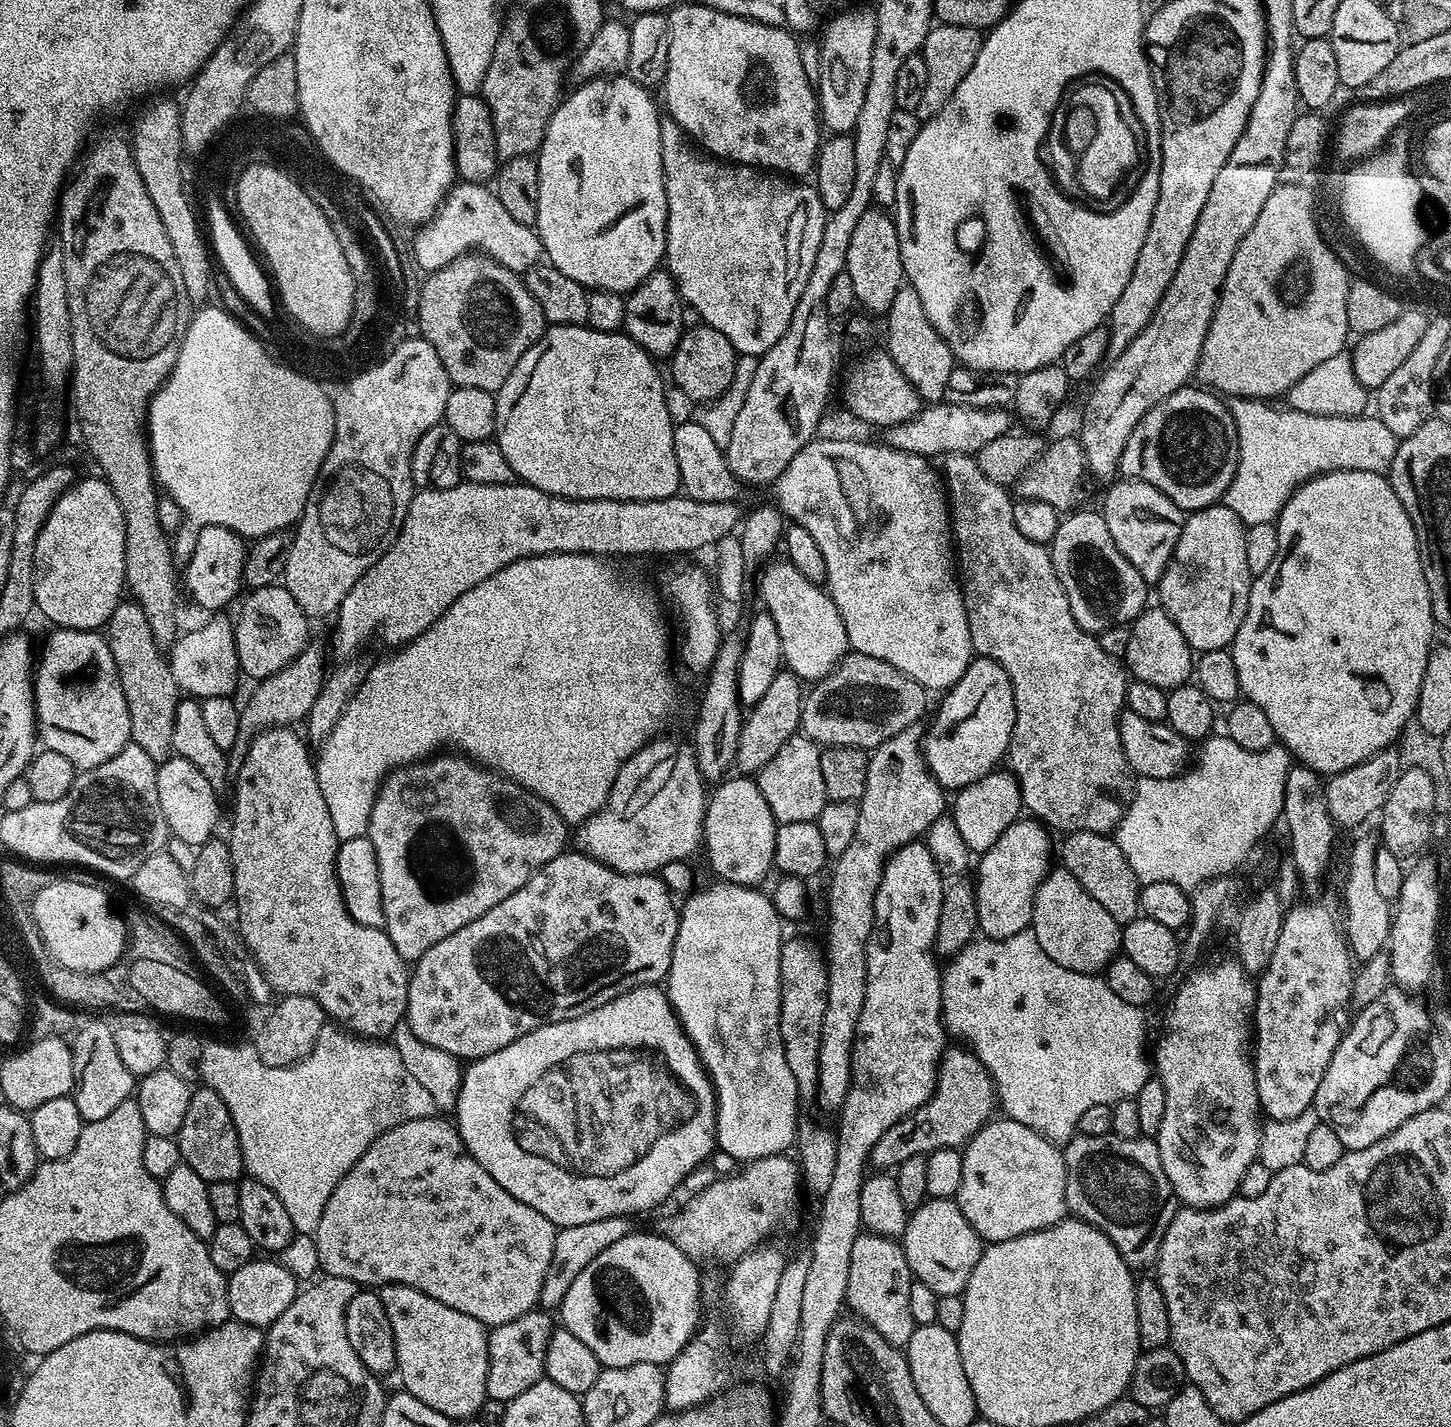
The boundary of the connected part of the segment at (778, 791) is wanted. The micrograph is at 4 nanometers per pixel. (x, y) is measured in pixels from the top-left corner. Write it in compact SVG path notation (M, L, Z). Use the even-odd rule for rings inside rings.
M794 735L755 777L757 786L762 790L762 798L766 798L766 806L770 806L770 814L774 814L777 824L815 821L827 806L829 799L826 781L822 779L821 751L821 745L809 736Z

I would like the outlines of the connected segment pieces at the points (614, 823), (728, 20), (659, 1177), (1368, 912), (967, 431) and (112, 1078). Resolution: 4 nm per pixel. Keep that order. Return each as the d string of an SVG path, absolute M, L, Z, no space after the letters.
M657 738L649 742L642 750L638 750L631 758L627 760L622 766L622 770L618 770L618 778L614 778L614 786L608 795L608 802L587 820L583 821L575 829L574 844L579 851L583 852L585 856L593 856L598 862L602 862L606 866L610 866L619 872L625 872L627 876L630 874L638 874L639 872L645 874L652 874L659 870L662 866L666 866L675 860L687 861L688 856L692 856L702 848L702 841L704 838L704 812L708 808L708 798L710 795L709 789L706 787L706 781L701 774L696 761L696 750L691 743L683 744L680 740L664 740L665 738Z
M698 2L692 4L677 3L676 7L667 13L670 22L670 62L666 66L666 78L662 85L664 91L663 107L668 107L667 115L689 138L691 138L703 151L725 162L733 164L751 164L753 168L771 170L777 174L787 174L792 178L804 178L816 167L816 156L820 152L822 143L822 121L818 115L818 92L813 84L806 78L802 70L802 59L799 58L798 40L787 28L775 28L769 24L759 24L741 16L731 16L713 8L702 6Z
M645 986L642 988L631 988L626 994L614 998L610 1002L606 1002L578 1018L570 1018L562 1022L538 1026L534 1030L530 1030L530 1034L522 1034L514 1042L510 1042L510 1046L502 1046L502 1050L494 1050L494 1054L484 1056L481 1060L471 1061L462 1072L460 1093L458 1094L458 1102L454 1109L454 1123L460 1131L460 1137L468 1153L478 1162L478 1166L482 1166L488 1171L490 1178L494 1178L494 1182L498 1182L498 1186L502 1186L502 1190L514 1194L514 1198L518 1198L518 1202L526 1202L526 1206L534 1206L534 1210L538 1210L538 1214L542 1214L550 1223L555 1224L557 1229L569 1228L570 1226L582 1226L582 1222L602 1222L602 1218L614 1218L615 1216L631 1217L633 1215L632 1212L648 1212L651 1208L658 1207L716 1148L716 1089L712 1087L712 1079L704 1071L703 1064L700 1063L700 1055L696 1053L696 1048L684 1032L684 1028L676 1016L676 1011L672 1009L672 1003L668 1000L667 991L660 986Z
M1360 836L1353 842L1348 852L1348 877L1344 880L1343 930L1351 955L1360 962L1385 951L1394 915L1393 905L1378 894L1378 886L1374 883L1374 858L1382 844L1372 836Z
M932 402L921 407L917 416L887 429L886 443L890 448L912 452L915 456L947 458L976 454L980 448L1010 432L1013 417L1002 408L971 408L961 404Z
M104 1020L81 1023L71 1037L72 1061L74 1062L74 1086L72 1092L78 1106L78 1114L85 1120L106 1118L120 1103L126 1102L134 1092L134 1077L118 1055L114 1046L114 1028Z

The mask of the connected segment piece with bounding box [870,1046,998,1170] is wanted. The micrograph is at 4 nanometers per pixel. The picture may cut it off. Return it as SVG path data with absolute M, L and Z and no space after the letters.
M949 1047L940 1060L938 1090L923 1106L902 1118L872 1148L870 1164L876 1170L895 1169L903 1160L943 1148L960 1148L993 1119L998 1108L996 1083L984 1064L967 1047Z

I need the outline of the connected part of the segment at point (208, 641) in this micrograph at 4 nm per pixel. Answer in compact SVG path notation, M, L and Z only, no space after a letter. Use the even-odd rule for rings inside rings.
M215 613L208 622L186 634L181 633L168 652L171 673L181 693L195 699L233 695L240 679L235 625L225 613Z

